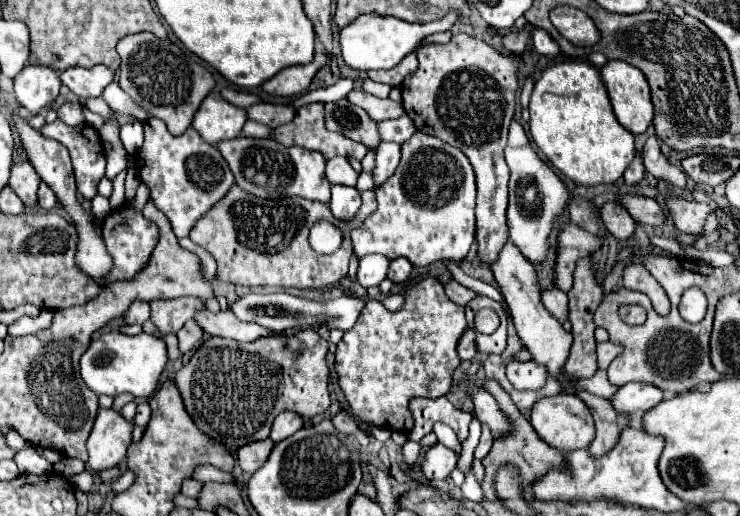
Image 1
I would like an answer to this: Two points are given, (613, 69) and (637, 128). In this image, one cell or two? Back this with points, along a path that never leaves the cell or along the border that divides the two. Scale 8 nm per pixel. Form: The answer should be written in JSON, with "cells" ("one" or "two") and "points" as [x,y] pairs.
{"cells":"one","points":[[626,86],[638,119]]}

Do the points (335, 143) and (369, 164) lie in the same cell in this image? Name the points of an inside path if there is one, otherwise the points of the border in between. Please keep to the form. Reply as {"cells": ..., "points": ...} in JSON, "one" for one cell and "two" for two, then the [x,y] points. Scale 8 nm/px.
{"cells":"two","points":[[324,103],[325,126],[331,132],[338,132],[368,148],[367,155],[361,162]]}

